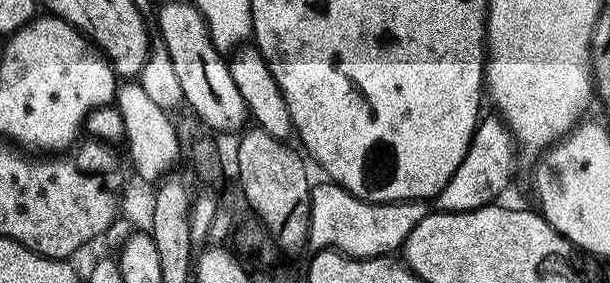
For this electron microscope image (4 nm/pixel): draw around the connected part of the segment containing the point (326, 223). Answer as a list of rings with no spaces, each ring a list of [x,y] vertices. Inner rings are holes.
[[[316,182],[311,189],[308,246],[312,250],[337,250],[355,259],[392,254],[402,248],[409,233],[429,214],[426,200],[371,203],[353,197],[338,183]]]

